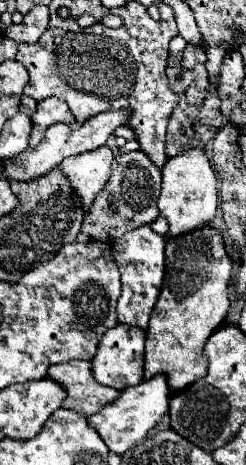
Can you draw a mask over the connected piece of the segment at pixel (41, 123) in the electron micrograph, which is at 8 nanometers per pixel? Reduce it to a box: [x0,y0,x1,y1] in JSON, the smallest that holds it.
[29,96,75,144]

